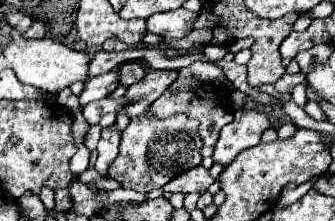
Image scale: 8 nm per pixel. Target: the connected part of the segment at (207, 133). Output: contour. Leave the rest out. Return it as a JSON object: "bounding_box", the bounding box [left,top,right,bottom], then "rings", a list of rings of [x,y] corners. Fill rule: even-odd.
{"bounding_box":[149,61,233,145],"rings":[[[195,61],[189,67],[177,69],[177,79],[165,89],[165,93],[157,101],[153,101],[153,105],[149,107],[149,117],[165,119],[165,117],[183,113],[189,119],[199,121],[199,133],[201,133],[203,145],[215,145],[223,125],[233,121],[233,111],[227,109],[221,99],[221,95],[225,91],[227,91],[225,71],[219,65],[215,65],[213,61]]]}

